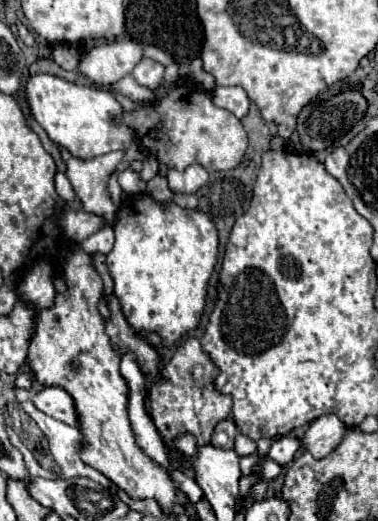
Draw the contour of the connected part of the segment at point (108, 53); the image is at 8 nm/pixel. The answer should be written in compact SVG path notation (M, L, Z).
M133 40L93 46L79 60L79 72L95 84L115 84L131 74L141 58L141 44Z

